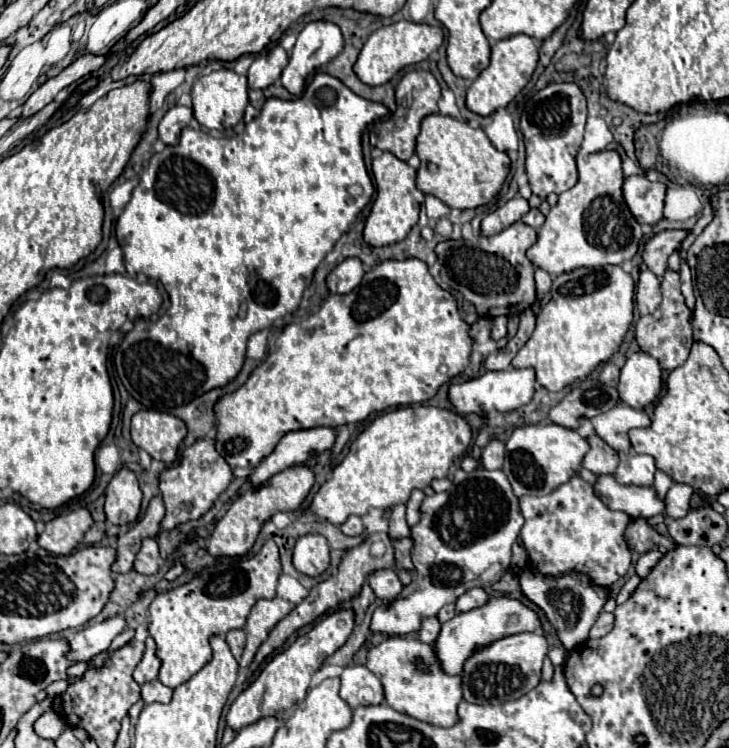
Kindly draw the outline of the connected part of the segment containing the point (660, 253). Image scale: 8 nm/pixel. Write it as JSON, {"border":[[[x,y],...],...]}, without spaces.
{"border":[[[671,229],[671,231],[661,231],[657,233],[653,239],[647,241],[645,245],[645,253],[643,253],[643,259],[645,259],[645,265],[661,279],[665,269],[667,269],[667,259],[673,251],[681,249],[681,243],[683,239],[689,235],[689,231],[677,231],[677,229]]]}

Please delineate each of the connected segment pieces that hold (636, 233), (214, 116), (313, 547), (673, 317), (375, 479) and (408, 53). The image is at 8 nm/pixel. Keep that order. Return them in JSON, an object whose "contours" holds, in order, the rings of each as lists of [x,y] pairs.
{"contours":[[[[579,153],[577,169],[577,185],[559,195],[557,205],[551,207],[543,227],[539,229],[537,243],[527,251],[531,263],[551,275],[571,273],[579,267],[599,267],[609,263],[621,265],[623,261],[633,259],[643,239],[641,225],[631,215],[623,199],[623,169],[619,153]]],[[[231,69],[211,71],[209,75],[201,75],[195,81],[191,97],[193,97],[193,115],[203,127],[217,129],[217,131],[235,127],[243,119],[245,107],[249,103],[249,99],[247,99],[247,77],[239,75]]],[[[305,535],[293,549],[293,565],[303,575],[321,575],[329,567],[329,561],[329,545],[323,535]]],[[[667,271],[663,281],[661,281],[661,291],[663,291],[663,301],[659,305],[659,309],[651,315],[645,315],[637,321],[635,325],[635,339],[641,347],[643,353],[655,357],[661,365],[661,369],[673,371],[675,367],[683,365],[689,349],[693,345],[693,333],[691,333],[691,321],[689,321],[689,309],[685,305],[685,299],[681,295],[681,283],[679,283],[679,273]]],[[[417,405],[381,413],[351,443],[349,455],[313,497],[311,511],[329,523],[341,525],[349,515],[365,515],[373,507],[391,509],[407,503],[413,489],[425,489],[433,479],[443,479],[455,459],[467,453],[471,439],[469,423],[449,409]]],[[[397,21],[393,25],[381,27],[371,33],[371,37],[367,39],[367,43],[359,53],[355,73],[365,85],[371,85],[371,87],[383,85],[391,81],[403,67],[425,61],[433,51],[441,47],[441,43],[443,43],[441,27],[431,27],[423,23],[413,23],[413,21]]]]}

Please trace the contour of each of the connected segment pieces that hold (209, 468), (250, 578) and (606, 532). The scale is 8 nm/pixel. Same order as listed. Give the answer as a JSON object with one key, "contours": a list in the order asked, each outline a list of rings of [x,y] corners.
{"contours":[[[[215,439],[195,441],[191,447],[183,451],[181,461],[175,467],[165,469],[159,477],[159,489],[167,505],[167,513],[161,523],[161,529],[173,529],[181,523],[203,517],[213,507],[215,499],[229,487],[231,479],[233,479],[233,471],[229,463],[217,453]]],[[[267,541],[253,557],[221,557],[211,567],[201,569],[189,583],[157,595],[149,605],[149,635],[155,639],[157,655],[163,661],[159,681],[171,689],[189,681],[211,661],[209,637],[243,629],[251,607],[259,599],[275,597],[279,575],[279,549],[273,541]]],[[[573,477],[543,497],[521,497],[519,503],[525,517],[521,541],[531,557],[531,565],[549,565],[551,577],[569,571],[587,573],[591,581],[601,587],[611,587],[629,569],[631,551],[623,533],[631,517],[623,511],[609,509],[581,477]]]]}

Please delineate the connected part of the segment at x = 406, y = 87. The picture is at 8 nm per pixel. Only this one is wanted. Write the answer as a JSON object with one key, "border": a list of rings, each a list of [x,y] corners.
{"border":[[[409,71],[397,85],[397,111],[387,119],[375,125],[370,134],[370,143],[381,151],[389,151],[401,161],[407,161],[415,153],[415,137],[419,135],[419,125],[423,117],[439,113],[437,101],[441,97],[441,87],[429,71]]]}

